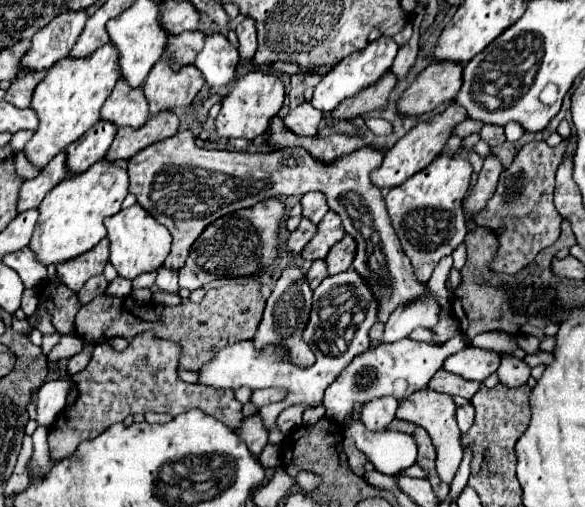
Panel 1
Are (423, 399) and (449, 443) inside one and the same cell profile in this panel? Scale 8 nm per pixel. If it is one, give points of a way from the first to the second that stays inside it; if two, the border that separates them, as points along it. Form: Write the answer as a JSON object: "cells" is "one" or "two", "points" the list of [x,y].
{"cells":"one","points":[[440,421]]}

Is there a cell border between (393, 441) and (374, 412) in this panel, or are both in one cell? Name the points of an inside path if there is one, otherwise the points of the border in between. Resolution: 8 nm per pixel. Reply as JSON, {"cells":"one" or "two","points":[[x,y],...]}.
{"cells":"two","points":[[361,407],[360,420],[366,425],[366,428],[368,430],[376,434],[381,434],[383,430],[386,430],[390,427]]}

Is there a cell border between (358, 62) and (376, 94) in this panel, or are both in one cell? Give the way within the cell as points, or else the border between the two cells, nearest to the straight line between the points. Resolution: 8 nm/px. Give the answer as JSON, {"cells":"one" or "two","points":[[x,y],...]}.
{"cells":"two","points":[[347,98],[351,98],[354,94],[361,92],[372,84],[377,84],[378,80],[381,80],[382,76],[385,76],[386,72],[390,71]]}

